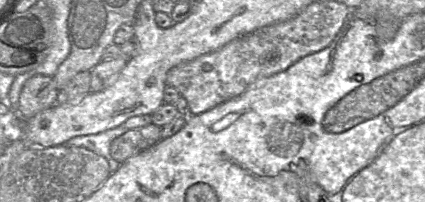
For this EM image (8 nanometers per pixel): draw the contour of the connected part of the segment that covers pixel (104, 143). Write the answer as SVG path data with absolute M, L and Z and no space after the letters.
M124 123L116 128L109 129L104 132L91 135L76 136L68 140L65 144L66 146L83 147L89 149L98 155L104 157L110 167L111 173L116 171L120 164L115 159L112 158L110 153L111 142L117 137L123 135L128 131L128 128Z

